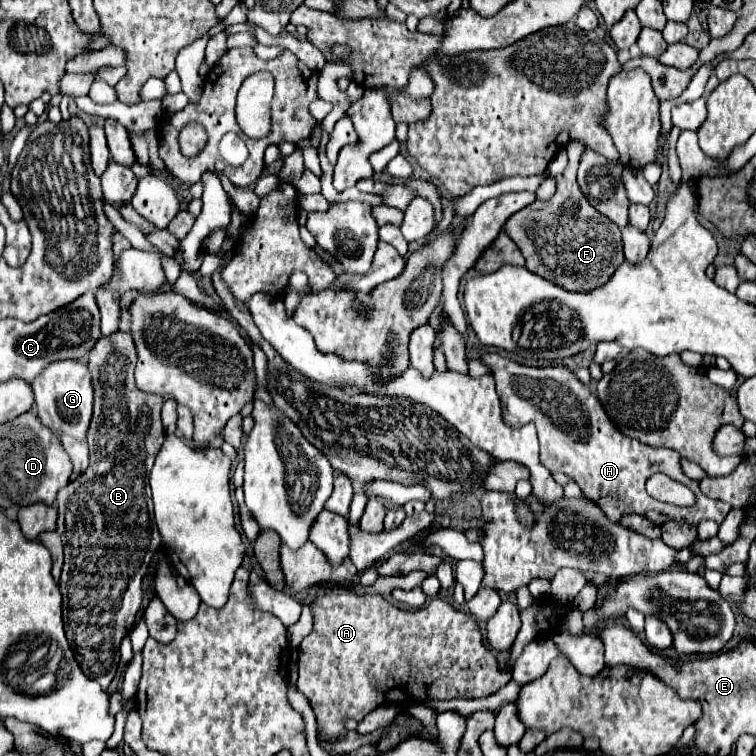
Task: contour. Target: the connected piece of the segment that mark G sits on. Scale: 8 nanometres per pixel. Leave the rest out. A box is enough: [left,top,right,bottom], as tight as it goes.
[31,361,93,439]

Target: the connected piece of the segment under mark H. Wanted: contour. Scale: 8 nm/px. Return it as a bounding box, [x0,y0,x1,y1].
[481,355,733,525]

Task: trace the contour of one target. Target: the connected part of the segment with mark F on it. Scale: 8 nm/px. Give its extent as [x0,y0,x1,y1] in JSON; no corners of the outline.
[505,141,625,293]

